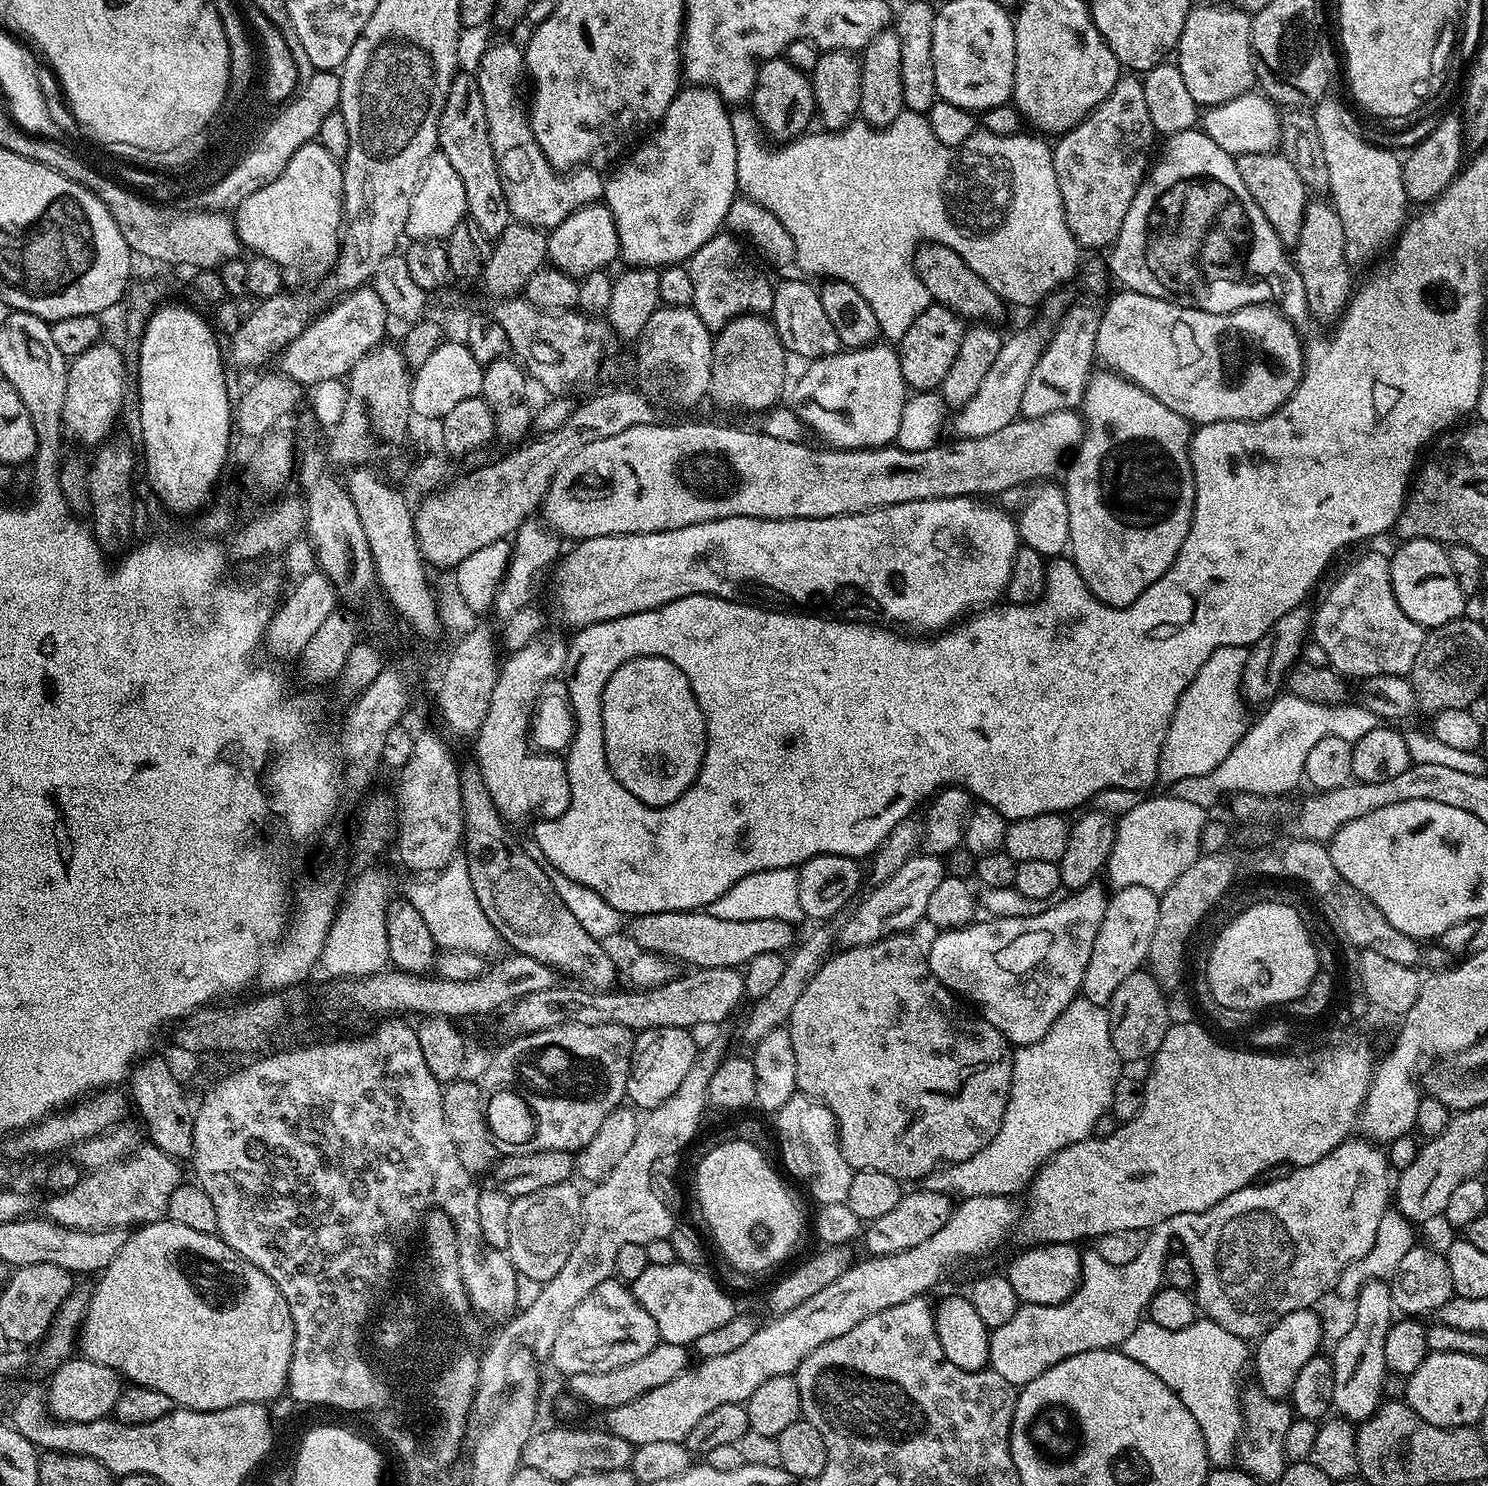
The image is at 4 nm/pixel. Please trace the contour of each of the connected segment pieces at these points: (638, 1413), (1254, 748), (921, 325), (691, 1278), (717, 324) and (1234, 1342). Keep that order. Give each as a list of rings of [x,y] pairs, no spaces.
[[[1011,1196],[961,1199],[953,1207],[946,1226],[942,1226],[938,1234],[926,1238],[926,1242],[898,1254],[857,1259],[841,1277],[814,1297],[789,1313],[770,1319],[769,1324],[761,1323],[738,1350],[718,1358],[701,1359],[697,1368],[696,1365],[691,1367],[678,1378],[666,1382],[666,1386],[658,1386],[658,1390],[650,1390],[634,1398],[634,1402],[607,1409],[607,1430],[618,1438],[626,1438],[634,1446],[646,1442],[679,1444],[687,1441],[690,1430],[694,1430],[694,1425],[705,1414],[710,1414],[710,1410],[727,1404],[744,1404],[762,1382],[793,1375],[799,1364],[814,1354],[818,1346],[826,1346],[830,1338],[842,1338],[842,1334],[854,1330],[858,1322],[870,1318],[870,1314],[890,1310],[890,1306],[898,1306],[898,1302],[928,1294],[955,1264],[994,1251],[1017,1227],[1022,1208],[1016,1202]]]
[[[1281,694],[1261,712],[1264,713],[1261,714],[1260,721],[1249,727],[1234,750],[1230,750],[1230,754],[1226,754],[1226,758],[1222,758],[1222,762],[1218,762],[1210,774],[1198,778],[1182,778],[1171,785],[1171,795],[1182,798],[1183,801],[1196,802],[1207,810],[1212,810],[1219,802],[1220,792],[1249,792],[1251,796],[1265,798],[1280,796],[1304,780],[1306,754],[1310,754],[1310,749],[1314,747],[1314,742],[1318,742],[1318,738],[1333,736],[1355,742],[1374,731],[1372,713],[1356,702],[1319,704],[1306,702],[1306,698],[1291,694]]]
[[[935,302],[929,303],[928,308],[914,318],[910,330],[906,330],[906,334],[898,340],[902,378],[909,389],[916,391],[917,388],[920,394],[931,393],[928,392],[931,388],[932,391],[939,389],[954,358],[958,358],[958,346],[962,346],[965,327],[961,317]]]
[[[680,1261],[670,1266],[649,1264],[641,1277],[631,1281],[636,1301],[654,1318],[663,1343],[691,1345],[702,1338],[702,1334],[726,1326],[726,1322],[737,1315],[738,1308],[732,1305],[732,1296],[721,1287],[716,1276],[707,1276],[705,1272]]]
[[[719,232],[698,248],[686,267],[694,282],[694,298],[690,307],[702,318],[709,332],[715,334],[739,316],[771,313],[774,284],[758,270],[738,244],[739,239],[728,232]]]
[[[1147,1318],[1134,1326],[1130,1338],[1126,1338],[1122,1350],[1126,1358],[1134,1358],[1134,1362],[1146,1366],[1156,1377],[1162,1378],[1174,1394],[1190,1410],[1194,1422],[1198,1422],[1198,1430],[1202,1430],[1202,1438],[1206,1442],[1208,1463],[1213,1469],[1227,1468],[1236,1460],[1236,1445],[1239,1444],[1244,1430],[1244,1409],[1242,1407],[1242,1387],[1240,1388],[1240,1375],[1244,1367],[1250,1364],[1250,1348],[1246,1345],[1245,1337],[1230,1334],[1226,1326],[1218,1326],[1218,1322],[1207,1318],[1197,1318],[1190,1326],[1182,1330],[1162,1330],[1153,1320]]]

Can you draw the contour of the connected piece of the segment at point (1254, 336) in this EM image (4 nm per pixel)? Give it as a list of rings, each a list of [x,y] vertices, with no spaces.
[[[1120,290],[1117,293],[1117,296],[1108,305],[1103,305],[1100,313],[1100,325],[1096,335],[1096,354],[1099,363],[1104,363],[1101,365],[1107,366],[1113,372],[1119,372],[1130,382],[1142,386],[1142,390],[1154,394],[1154,398],[1158,398],[1158,402],[1162,402],[1162,406],[1170,406],[1170,410],[1174,410],[1174,414],[1182,414],[1182,418],[1186,418],[1193,425],[1199,426],[1223,420],[1261,420],[1274,414],[1274,410],[1278,410],[1288,401],[1290,394],[1294,394],[1300,376],[1304,372],[1304,346],[1302,336],[1296,333],[1299,332],[1297,325],[1286,319],[1279,308],[1270,304],[1251,304],[1242,306],[1233,312],[1210,314],[1206,310],[1183,308],[1180,304],[1166,302],[1162,298],[1150,298],[1146,294],[1127,290]]]

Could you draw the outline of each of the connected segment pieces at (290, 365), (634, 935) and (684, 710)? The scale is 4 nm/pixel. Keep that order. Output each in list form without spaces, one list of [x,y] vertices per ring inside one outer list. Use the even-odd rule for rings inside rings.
[[[374,287],[355,288],[337,300],[340,301],[328,313],[325,311],[317,315],[308,328],[298,334],[298,338],[291,340],[278,357],[279,371],[303,386],[347,377],[353,366],[367,352],[380,347],[385,339],[384,331],[388,328],[390,317]]]
[[[707,910],[694,912],[662,911],[635,917],[629,924],[630,936],[641,951],[656,952],[698,968],[743,969],[750,958],[760,954],[787,953],[797,943],[798,935],[791,923],[778,920],[723,921]]]
[[[639,656],[623,663],[603,690],[603,742],[611,772],[639,801],[651,808],[673,804],[700,773],[707,744],[705,718],[689,679],[678,666],[661,656]]]

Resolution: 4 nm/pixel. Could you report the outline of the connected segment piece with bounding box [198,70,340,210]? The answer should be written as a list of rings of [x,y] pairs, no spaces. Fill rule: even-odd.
[[[313,71],[299,85],[298,91],[291,97],[290,102],[293,109],[288,114],[282,114],[276,124],[269,128],[268,136],[261,140],[260,147],[252,156],[248,157],[248,162],[241,164],[240,168],[235,168],[231,176],[220,184],[219,188],[213,189],[209,196],[199,193],[198,204],[204,210],[235,210],[240,207],[240,203],[250,194],[262,190],[262,186],[270,186],[286,170],[290,158],[302,146],[313,143],[316,140],[318,130],[322,130],[322,122],[326,114],[337,111],[340,106],[340,78],[335,71],[321,72]],[[229,208],[229,209],[228,209]]]

